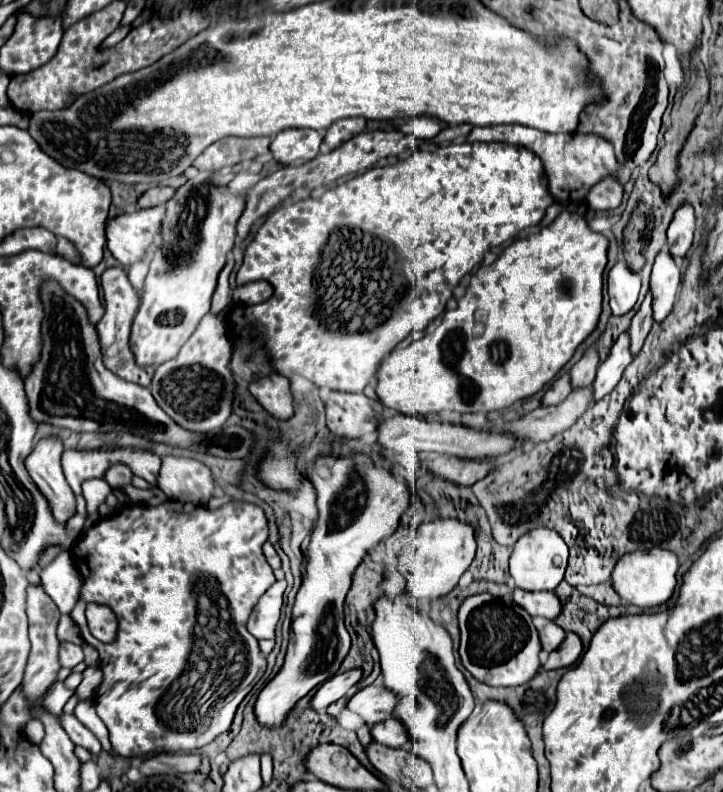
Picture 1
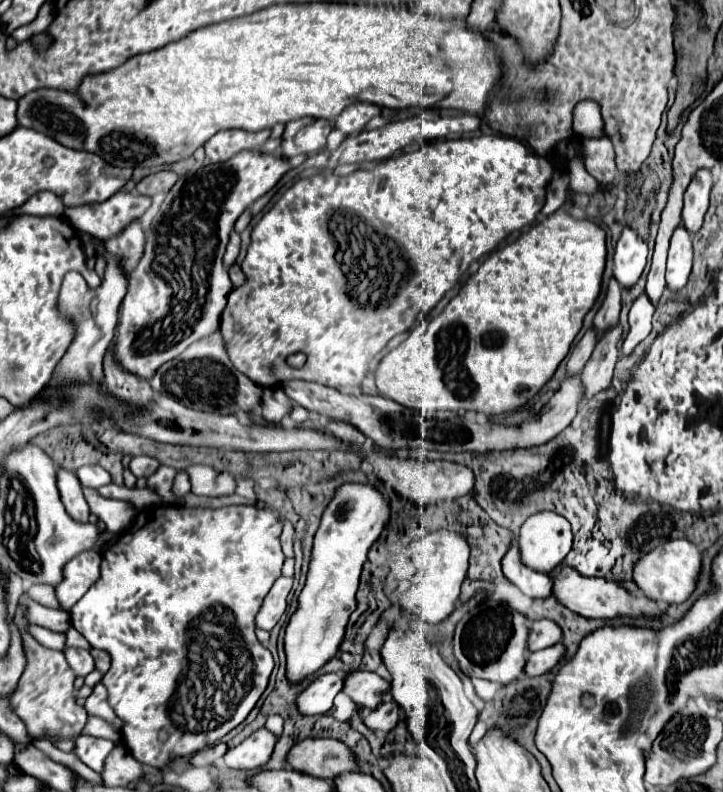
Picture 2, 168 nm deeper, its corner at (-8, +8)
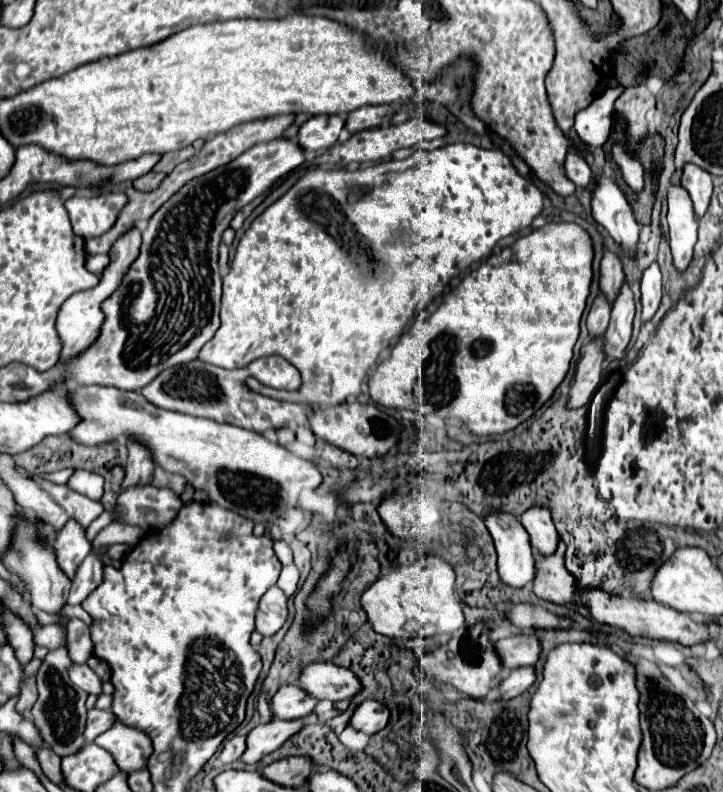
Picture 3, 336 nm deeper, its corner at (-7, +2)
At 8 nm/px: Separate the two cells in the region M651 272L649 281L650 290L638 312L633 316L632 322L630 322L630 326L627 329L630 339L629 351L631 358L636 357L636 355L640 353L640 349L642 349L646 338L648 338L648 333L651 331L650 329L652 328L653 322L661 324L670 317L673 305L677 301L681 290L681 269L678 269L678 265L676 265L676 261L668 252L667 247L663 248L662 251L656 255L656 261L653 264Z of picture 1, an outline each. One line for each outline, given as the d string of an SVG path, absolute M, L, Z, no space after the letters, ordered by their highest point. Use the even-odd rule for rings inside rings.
M665 247L656 255L656 261L651 270L649 292L652 298L653 322L661 324L673 309L681 290L681 269Z
M648 292L627 329L630 339L629 351L631 353L631 358L636 357L636 355L640 353L640 349L642 349L646 338L648 338L648 333L650 333L653 324L652 313L652 298L651 293Z

